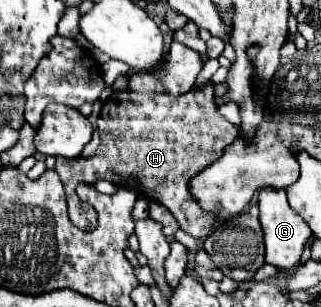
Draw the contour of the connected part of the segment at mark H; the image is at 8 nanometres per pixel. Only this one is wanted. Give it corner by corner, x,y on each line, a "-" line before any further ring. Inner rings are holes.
208,83
204,89
192,89
178,97
158,93
140,105
134,101
106,101
96,125
100,133
98,151
90,157
56,159
54,167
66,189
69,218
78,229
94,230
97,227
97,213
91,205
79,199
76,185
82,181
100,179
130,187
144,199
166,205
176,217
180,229
194,239
204,239
218,227
218,217
202,209
188,191
188,181
222,157
224,147
234,143
238,137
236,125
228,123
216,109
212,83

